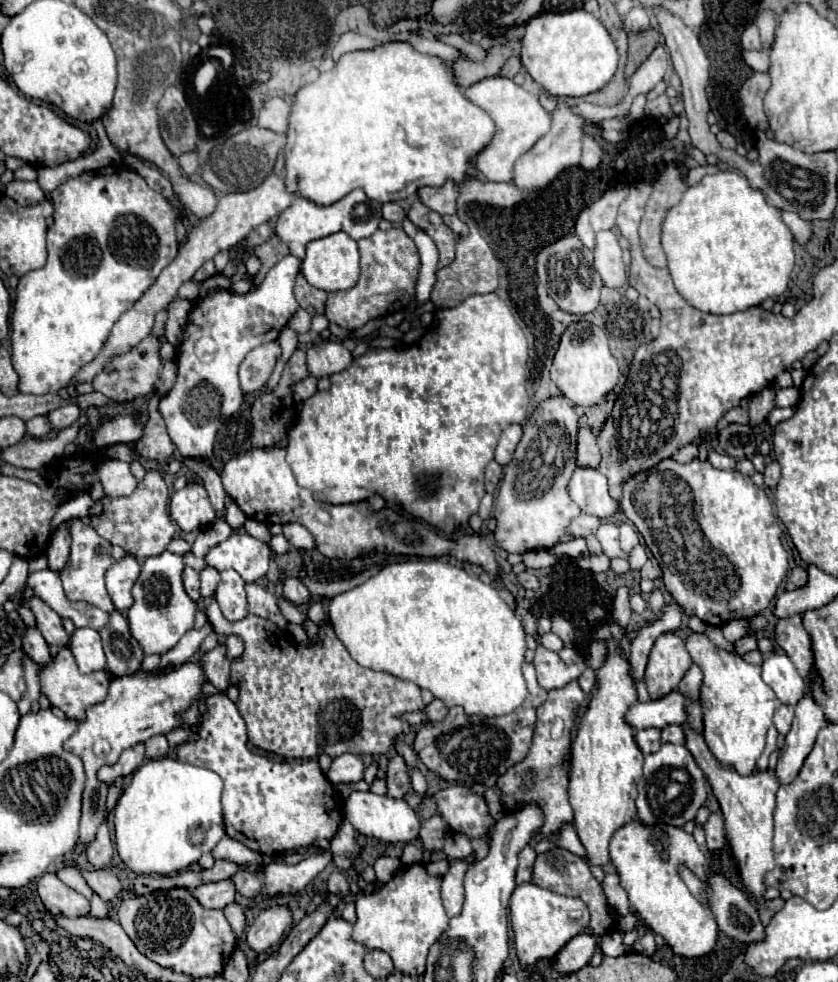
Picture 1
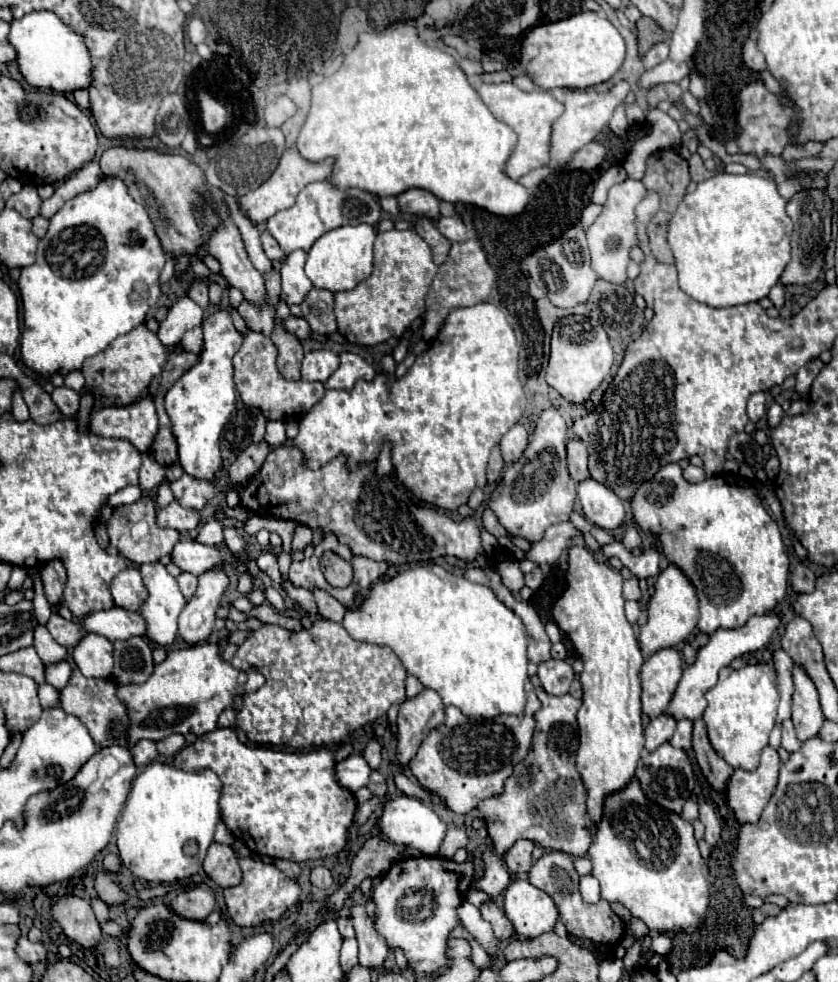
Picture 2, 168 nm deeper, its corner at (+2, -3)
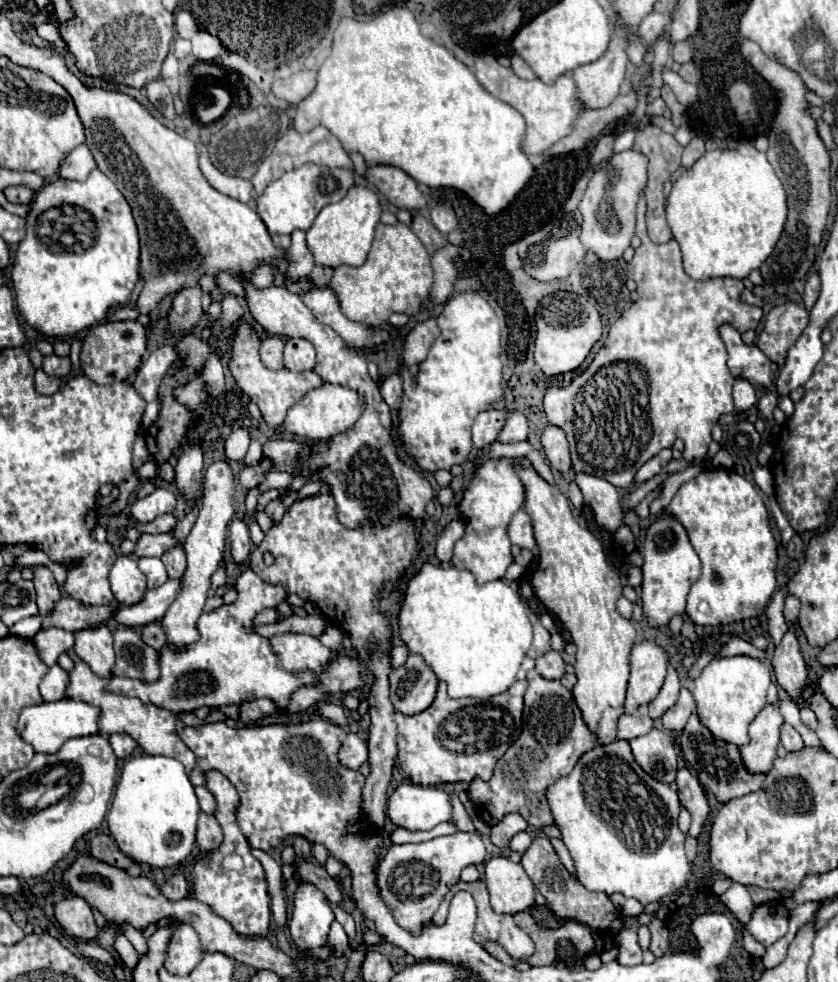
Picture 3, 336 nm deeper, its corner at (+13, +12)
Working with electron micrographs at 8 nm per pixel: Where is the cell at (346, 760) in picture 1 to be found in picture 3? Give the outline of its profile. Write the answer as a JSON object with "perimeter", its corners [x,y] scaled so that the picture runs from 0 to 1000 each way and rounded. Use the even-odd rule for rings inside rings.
{"perimeter":[[[414,747],[405,762],[405,776],[416,784],[426,784],[433,776],[438,776],[438,756],[426,747]]]}

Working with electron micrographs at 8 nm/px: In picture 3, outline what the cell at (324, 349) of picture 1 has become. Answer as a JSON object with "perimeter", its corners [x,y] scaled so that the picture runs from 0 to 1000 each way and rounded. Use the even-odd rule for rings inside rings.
{"perimeter":[[[347,344],[340,348],[340,375],[350,379],[376,375],[376,354],[369,346]]]}

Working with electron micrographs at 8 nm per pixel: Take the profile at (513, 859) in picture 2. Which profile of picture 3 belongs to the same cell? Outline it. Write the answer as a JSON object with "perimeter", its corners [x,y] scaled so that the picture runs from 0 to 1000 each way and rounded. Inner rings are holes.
{"perimeter":[[[605,829],[595,839],[591,839],[591,841],[586,843],[586,857],[588,857],[593,864],[603,866],[603,864],[607,864],[610,853],[612,853],[617,847],[624,847],[626,843],[629,843],[629,837],[626,837],[619,829]]]}

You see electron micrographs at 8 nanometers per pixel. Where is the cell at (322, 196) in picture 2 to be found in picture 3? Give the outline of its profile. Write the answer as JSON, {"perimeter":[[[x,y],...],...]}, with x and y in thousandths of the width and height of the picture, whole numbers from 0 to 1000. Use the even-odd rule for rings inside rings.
{"perimeter":[[[362,167],[359,171],[340,175],[333,183],[316,191],[316,196],[307,202],[307,218],[323,238],[347,238],[350,234],[364,236],[371,232],[376,220],[390,208],[409,204],[419,189],[424,189],[424,177],[412,171]]]}

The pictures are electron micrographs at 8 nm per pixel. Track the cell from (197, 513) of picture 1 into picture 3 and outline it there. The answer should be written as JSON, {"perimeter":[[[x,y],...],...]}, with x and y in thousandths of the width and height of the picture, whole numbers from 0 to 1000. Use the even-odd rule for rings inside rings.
{"perimeter":[[[187,497],[183,503],[178,503],[171,509],[163,509],[156,515],[156,525],[163,532],[180,532],[192,523],[206,521],[209,519],[209,511],[211,511],[211,507],[209,507],[209,503],[204,499]]]}

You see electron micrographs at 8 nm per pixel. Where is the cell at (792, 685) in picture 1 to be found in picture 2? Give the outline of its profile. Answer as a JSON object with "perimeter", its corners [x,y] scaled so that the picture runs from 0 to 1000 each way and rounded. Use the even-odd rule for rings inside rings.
{"perimeter":[[[936,661],[924,663],[924,679],[926,679],[926,691],[928,691],[928,704],[931,704],[931,718],[928,718],[928,734],[943,732],[943,720],[945,720],[945,677],[947,673]]]}

